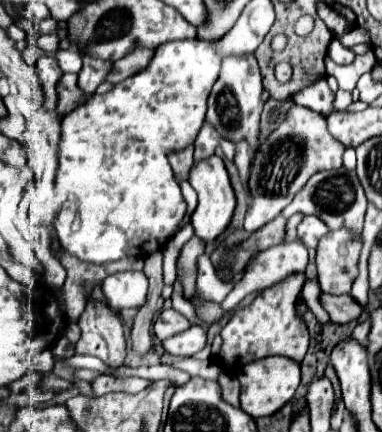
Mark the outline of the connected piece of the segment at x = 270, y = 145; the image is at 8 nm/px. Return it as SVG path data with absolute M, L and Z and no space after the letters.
M292 104L284 122L268 138L264 138L254 152L248 178L248 212L244 228L248 232L256 232L274 220L284 210L284 206L292 202L294 194L304 188L304 182L308 182L316 170L332 170L342 166L342 154L344 144L340 144L328 132L324 114L318 114L306 106Z

